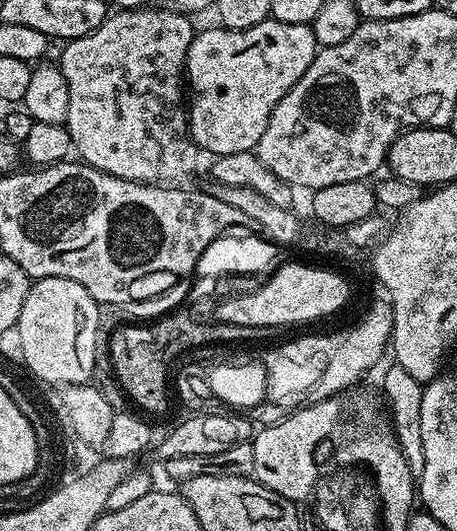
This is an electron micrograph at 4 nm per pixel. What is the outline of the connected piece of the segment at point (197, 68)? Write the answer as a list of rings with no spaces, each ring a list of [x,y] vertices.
[[[272,17],[264,19],[259,25],[251,25],[251,29],[232,31],[214,25],[206,31],[198,30],[191,41],[185,62],[187,91],[191,96],[187,103],[189,135],[196,141],[198,148],[205,153],[210,151],[213,157],[241,157],[252,152],[259,137],[263,137],[263,129],[267,129],[267,121],[271,121],[275,105],[279,105],[279,101],[283,101],[299,77],[307,73],[318,50],[310,24],[284,23]]]

